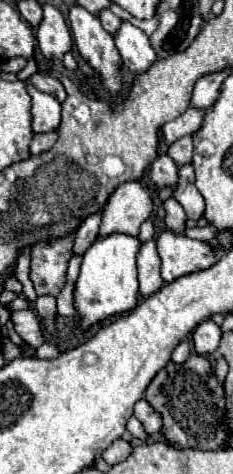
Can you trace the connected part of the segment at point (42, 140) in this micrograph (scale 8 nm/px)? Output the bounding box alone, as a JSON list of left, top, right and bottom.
[29,132,57,156]

